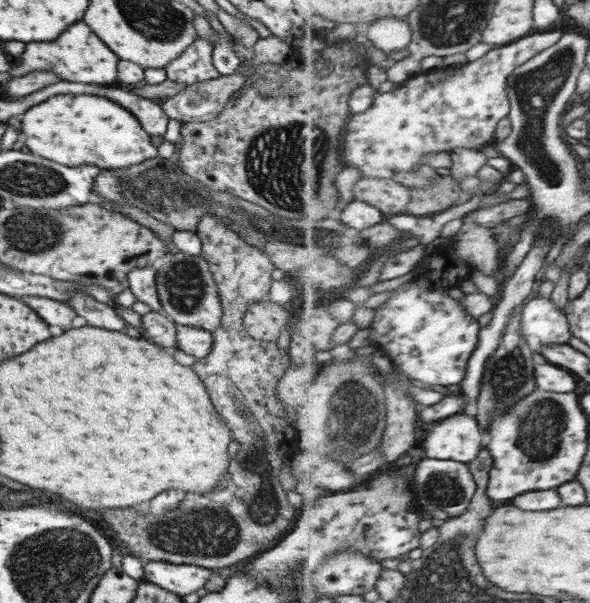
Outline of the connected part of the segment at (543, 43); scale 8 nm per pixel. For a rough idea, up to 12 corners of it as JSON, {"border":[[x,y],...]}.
{"border":[[563,32],[414,76],[354,115],[343,149],[365,177],[496,144],[509,77]]}

